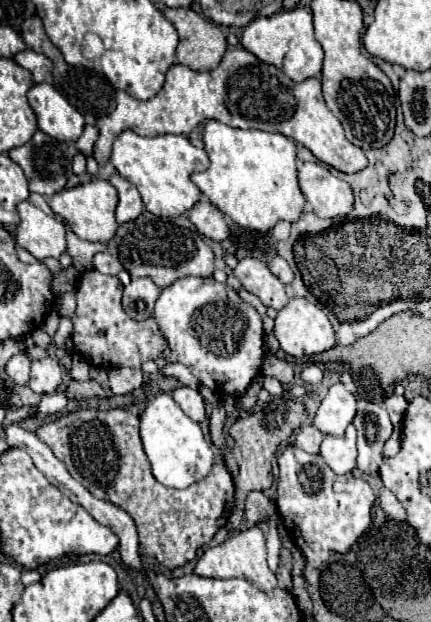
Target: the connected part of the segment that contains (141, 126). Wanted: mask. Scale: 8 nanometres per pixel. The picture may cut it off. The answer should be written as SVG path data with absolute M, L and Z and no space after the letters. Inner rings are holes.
M242 47L228 49L222 63L210 73L198 73L180 63L172 65L166 73L166 95L162 89L156 97L138 101L132 95L118 93L116 111L96 121L100 137L94 143L94 159L98 161L98 165L104 165L112 155L112 143L126 129L142 137L168 133L188 135L198 123L210 119L238 129L278 131L288 139L294 139L308 147L322 163L344 173L356 173L368 165L364 151L344 137L342 123L326 107L320 79L312 77L302 83L294 83L280 69L262 63ZM226 111L230 113L230 117L226 117Z

